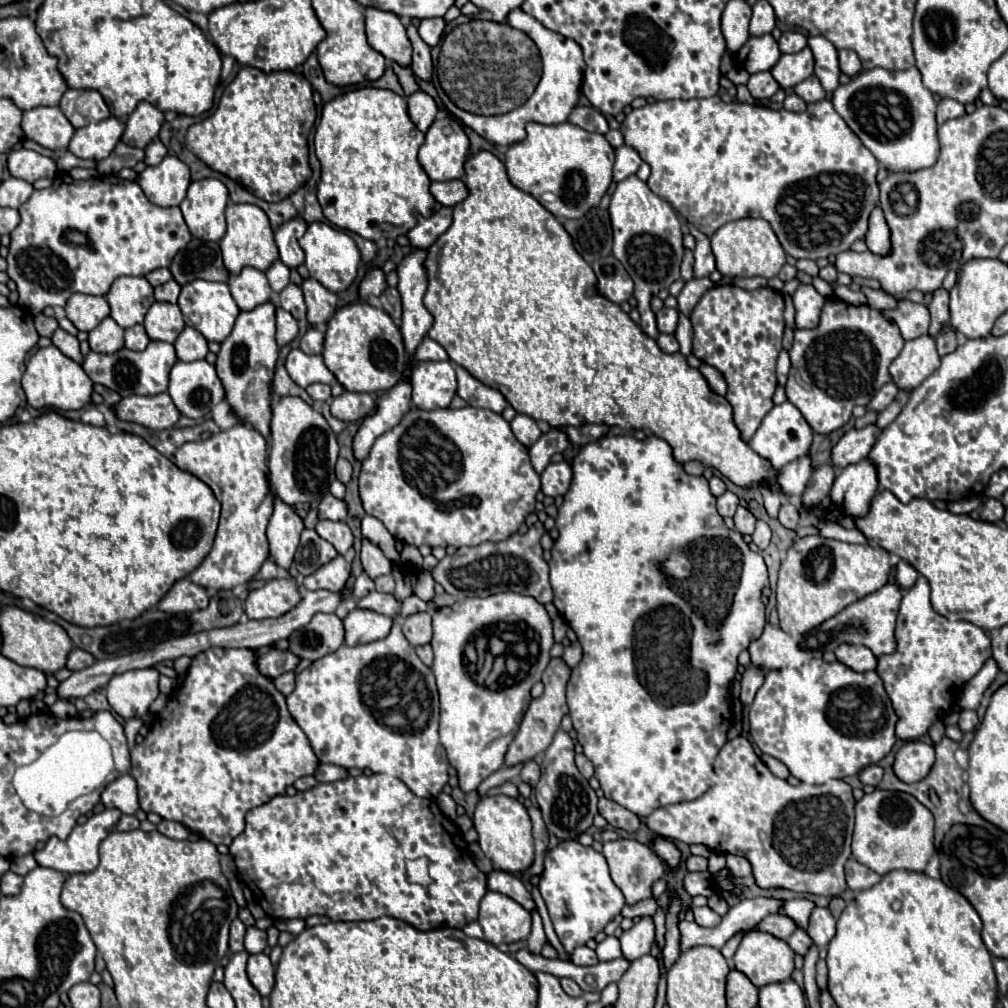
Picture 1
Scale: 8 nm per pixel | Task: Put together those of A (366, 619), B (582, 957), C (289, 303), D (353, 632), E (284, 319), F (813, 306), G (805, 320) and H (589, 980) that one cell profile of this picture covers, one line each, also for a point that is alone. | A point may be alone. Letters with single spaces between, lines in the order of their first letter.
A D
B
C
E
F G
H

